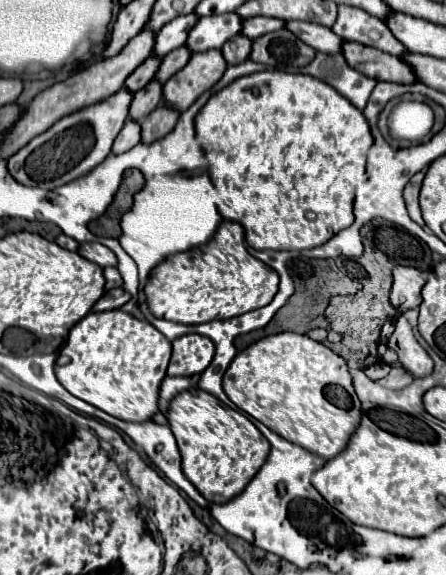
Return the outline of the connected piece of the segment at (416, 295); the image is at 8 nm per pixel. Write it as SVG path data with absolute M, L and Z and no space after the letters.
M394 267L392 271L394 275L394 285L392 285L392 295L390 301L392 305L402 313L406 309L418 307L422 303L422 287L426 283L426 279L422 277L422 271L418 271L416 267Z

